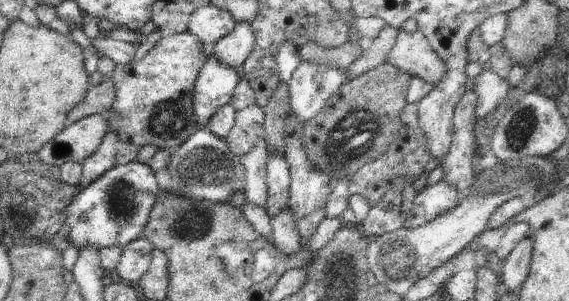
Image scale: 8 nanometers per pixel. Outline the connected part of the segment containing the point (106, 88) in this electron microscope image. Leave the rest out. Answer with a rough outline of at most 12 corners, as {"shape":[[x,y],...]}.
{"shape":[[111,76],[87,91],[69,111],[65,127],[110,110],[116,87]]}

